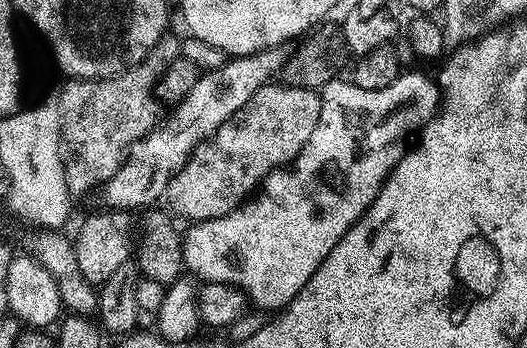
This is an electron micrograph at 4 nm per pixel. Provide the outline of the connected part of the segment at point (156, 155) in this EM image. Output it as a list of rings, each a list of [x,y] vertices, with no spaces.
[[[287,45],[271,46],[253,54],[229,57],[221,70],[201,73],[194,88],[190,88],[181,102],[175,103],[173,110],[176,111],[169,120],[165,119],[129,151],[124,165],[108,183],[107,205],[117,210],[136,212],[139,206],[148,206],[159,198],[161,201],[168,193],[170,180],[186,165],[188,157],[202,143],[214,138],[218,128],[222,128],[234,112],[242,109],[254,92],[269,85],[279,75],[289,53]]]

